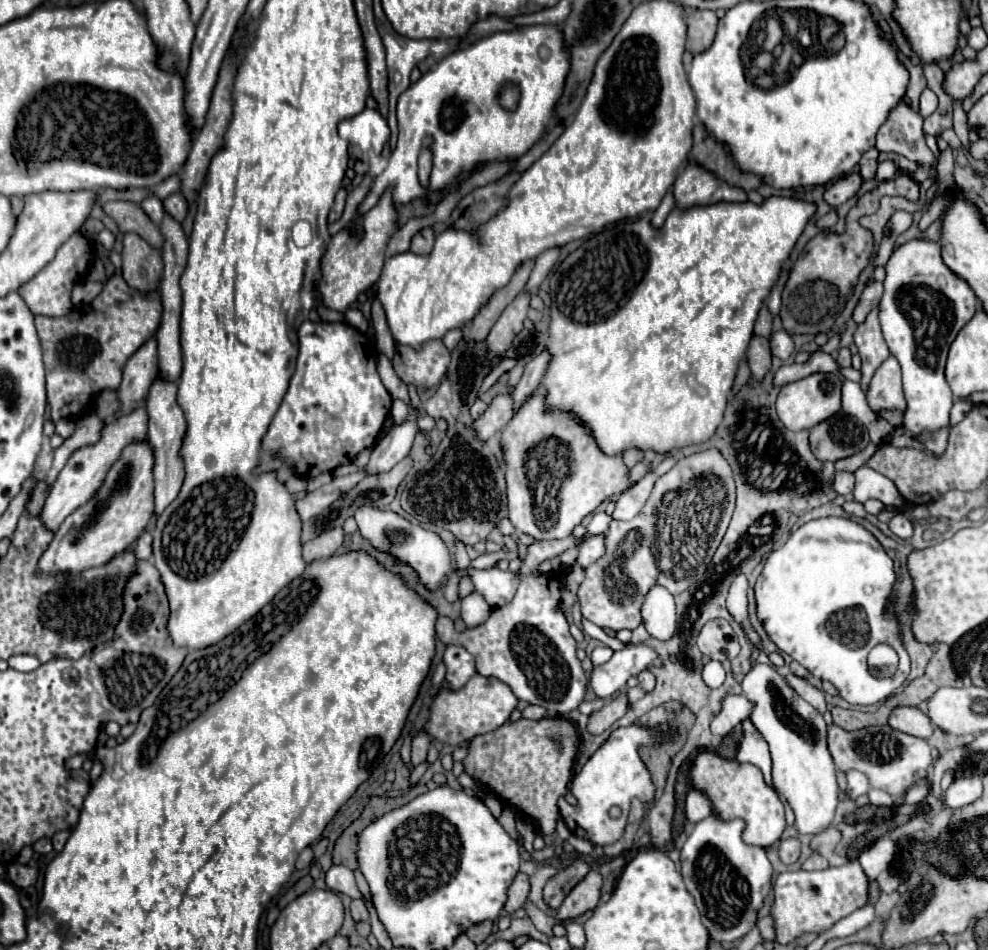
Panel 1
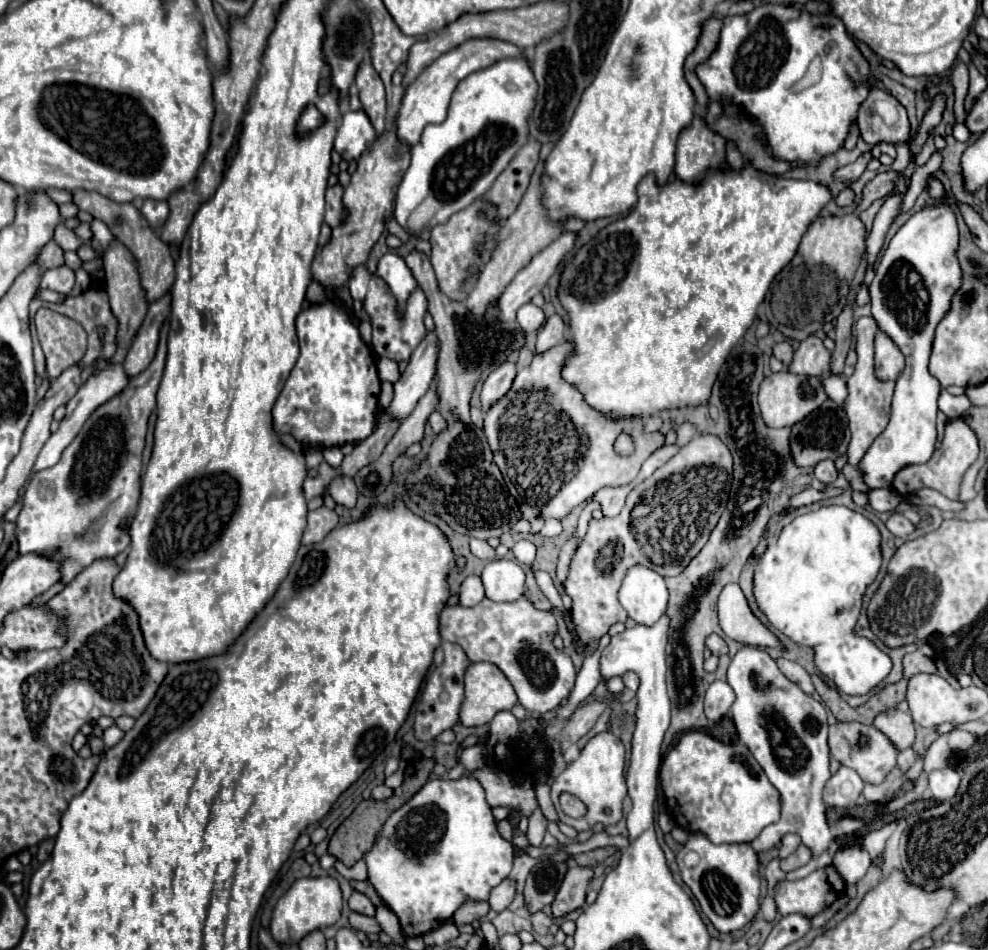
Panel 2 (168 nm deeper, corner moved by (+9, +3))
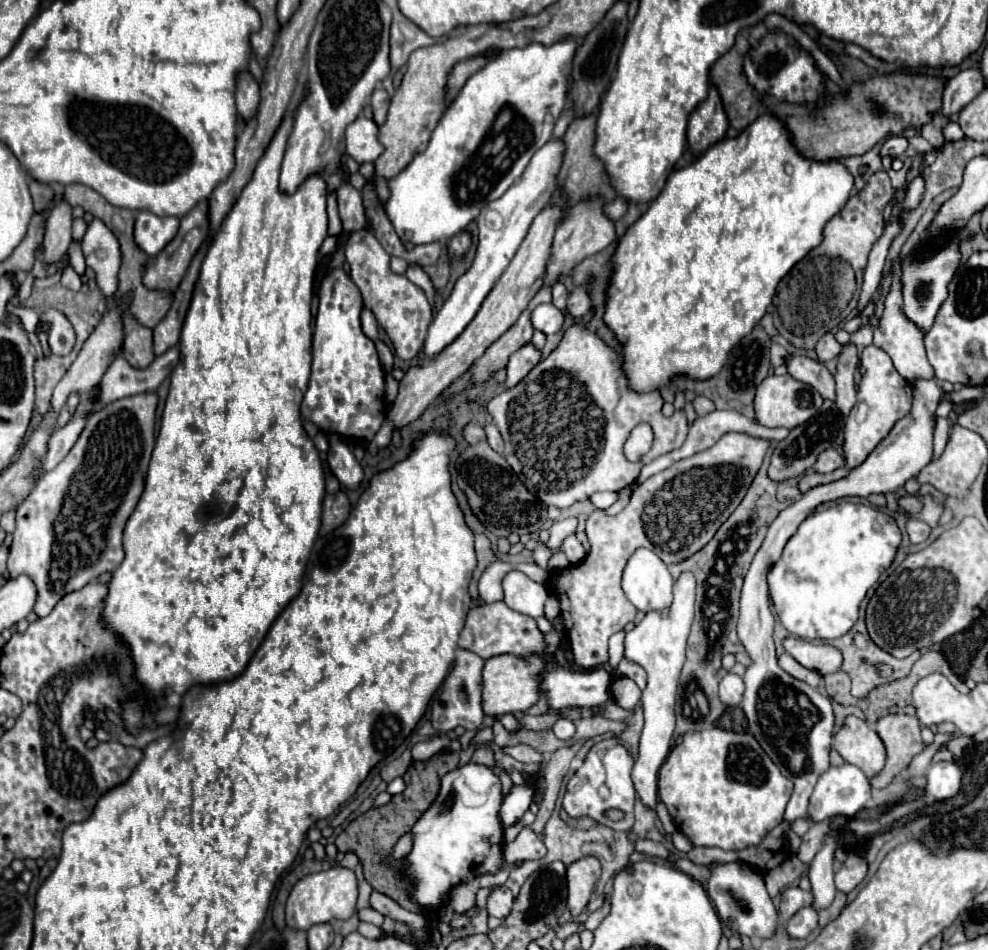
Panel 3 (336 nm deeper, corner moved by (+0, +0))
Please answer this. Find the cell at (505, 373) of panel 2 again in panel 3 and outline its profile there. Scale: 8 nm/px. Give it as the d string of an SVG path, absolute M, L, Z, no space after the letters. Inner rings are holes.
M527 343L515 351L507 363L507 387L517 385L537 363L541 361L541 349Z

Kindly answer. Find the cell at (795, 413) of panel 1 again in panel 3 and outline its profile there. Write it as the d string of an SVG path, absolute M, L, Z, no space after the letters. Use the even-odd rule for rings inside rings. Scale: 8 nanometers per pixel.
M769 375L767 379L763 379L763 383L759 383L755 391L755 417L765 427L793 429L805 423L807 419L811 419L811 415L815 415L815 411L819 411L821 405L823 405L823 397L813 387L795 381L791 375L783 375L783 377Z

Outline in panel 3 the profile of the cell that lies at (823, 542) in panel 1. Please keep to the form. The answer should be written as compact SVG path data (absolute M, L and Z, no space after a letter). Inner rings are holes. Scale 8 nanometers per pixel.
M847 497L847 499L842 498L819 505L815 511L799 525L799 529L795 531L795 535L787 541L781 559L779 559L779 561L771 567L771 571L769 571L769 593L771 593L771 601L775 603L773 607L775 607L775 611L777 611L779 619L781 619L781 623L783 623L783 627L785 627L789 633L793 633L793 635L797 635L797 637L801 637L801 639L837 639L837 637L841 637L843 633L847 633L847 631L853 627L853 623L857 621L859 603L863 601L863 597L865 597L865 593L869 591L869 587L879 579L879 575L891 565L891 561L893 561L895 553L897 553L899 543L901 543L901 531L899 531L895 519L893 519L891 515L887 515L887 513L883 513L879 508L871 505L866 498Z

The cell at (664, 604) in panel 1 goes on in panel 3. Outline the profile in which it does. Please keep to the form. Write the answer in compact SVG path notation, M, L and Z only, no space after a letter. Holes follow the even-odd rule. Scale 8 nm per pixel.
M639 547L627 561L625 569L623 569L623 591L627 595L627 599L643 613L647 611L661 611L667 613L669 605L671 605L671 587L673 587L673 577L667 569L667 565L659 559L659 555L655 555L651 549Z

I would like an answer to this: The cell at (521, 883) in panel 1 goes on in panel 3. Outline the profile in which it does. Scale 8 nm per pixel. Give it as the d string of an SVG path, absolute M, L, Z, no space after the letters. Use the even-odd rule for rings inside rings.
M505 885L493 887L491 895L487 897L487 913L489 913L489 917L505 919L511 913L513 901L515 901L515 897L513 897L513 893Z

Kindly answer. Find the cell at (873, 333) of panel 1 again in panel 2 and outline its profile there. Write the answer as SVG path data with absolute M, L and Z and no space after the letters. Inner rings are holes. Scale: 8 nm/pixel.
M870 316L858 318L854 324L856 332L856 354L858 362L854 368L854 374L848 378L848 398L844 404L844 410L848 414L848 424L852 430L852 442L848 446L848 462L858 464L870 444L886 430L886 424L890 420L890 406L894 396L894 382L880 382L874 376L874 336L878 332L876 322Z

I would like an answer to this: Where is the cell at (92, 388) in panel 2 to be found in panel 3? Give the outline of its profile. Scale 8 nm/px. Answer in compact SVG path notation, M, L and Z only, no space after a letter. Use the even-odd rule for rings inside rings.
M171 347L163 355L155 357L155 361L147 369L133 369L121 355L111 363L107 373L101 379L101 393L95 399L95 409L113 403L117 399L155 391L165 377L171 375L175 365L179 363L179 349Z

